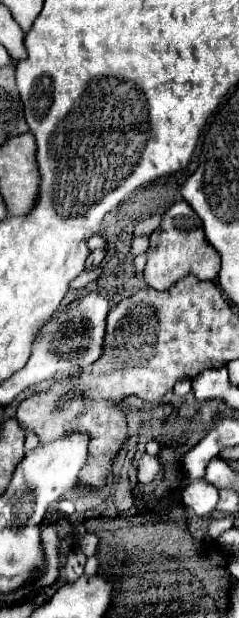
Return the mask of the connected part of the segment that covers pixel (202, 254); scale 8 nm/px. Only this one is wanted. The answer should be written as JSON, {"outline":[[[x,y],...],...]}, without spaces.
{"outline":[[[186,201],[174,203],[164,213],[164,221],[162,221],[160,229],[150,235],[150,249],[146,255],[148,255],[148,263],[144,267],[144,281],[148,283],[148,287],[152,287],[156,291],[170,289],[186,275],[214,281],[218,277],[218,269],[220,269],[218,251],[206,241],[202,221]]]}

